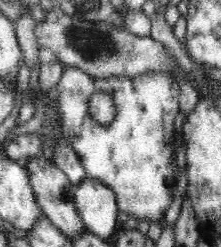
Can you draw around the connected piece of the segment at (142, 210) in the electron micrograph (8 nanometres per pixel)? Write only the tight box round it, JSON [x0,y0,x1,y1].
[56,66,179,222]

